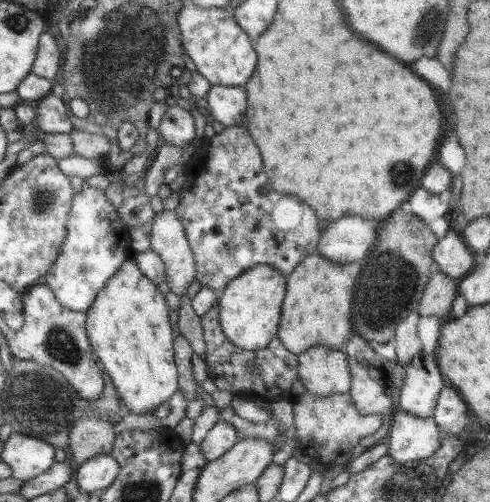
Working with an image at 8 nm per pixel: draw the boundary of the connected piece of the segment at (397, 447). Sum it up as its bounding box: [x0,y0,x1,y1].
[385,410,442,463]

